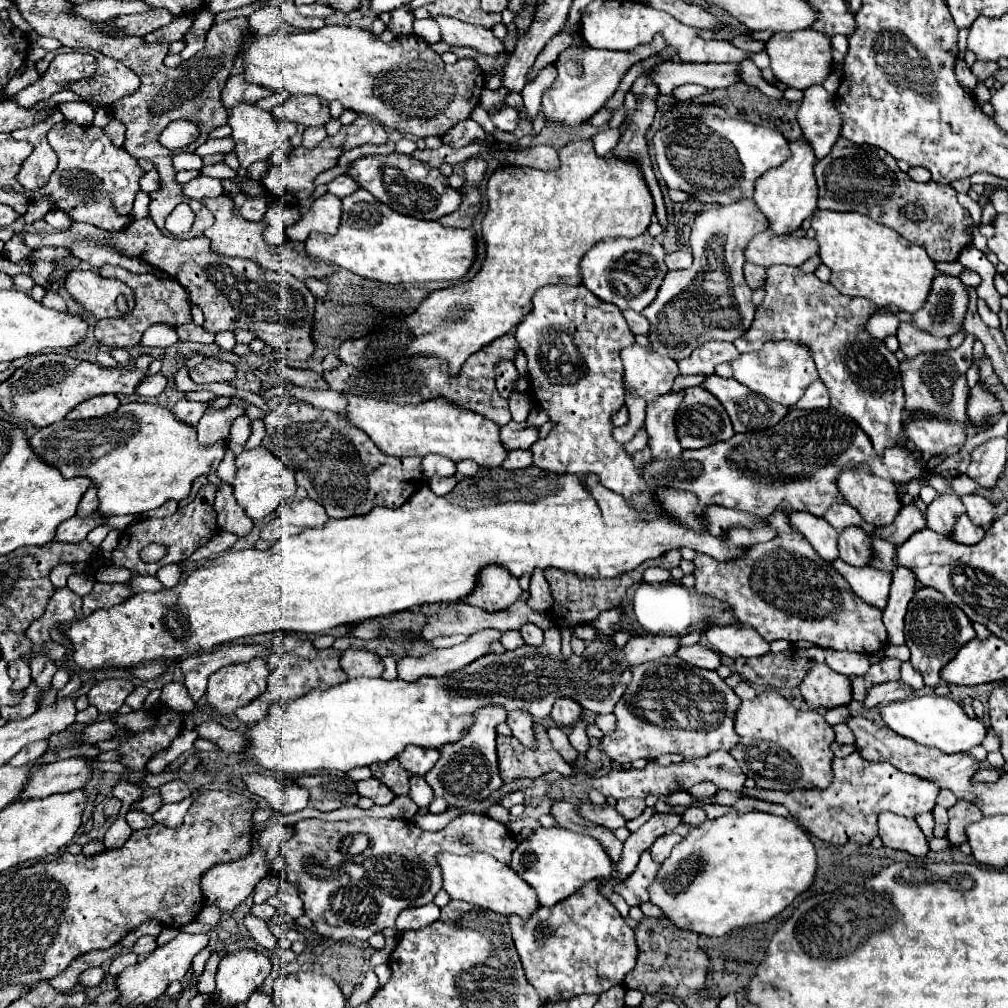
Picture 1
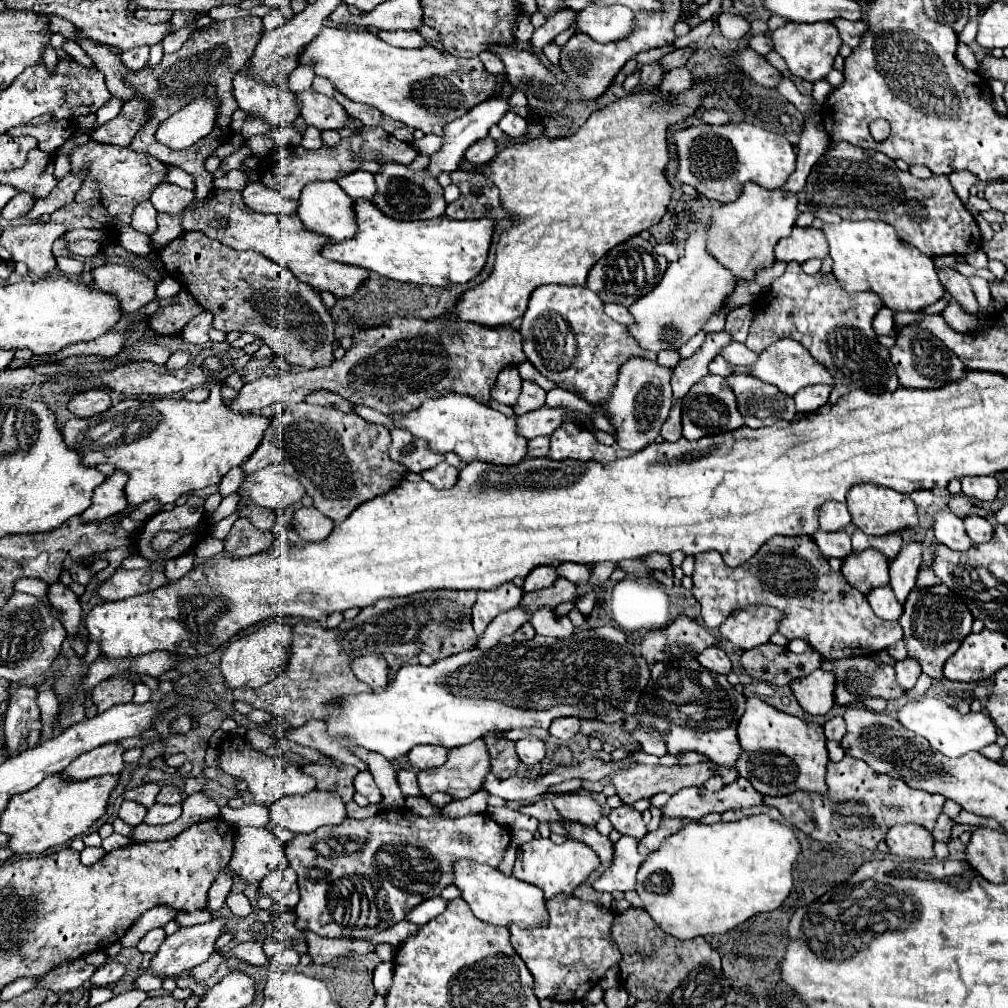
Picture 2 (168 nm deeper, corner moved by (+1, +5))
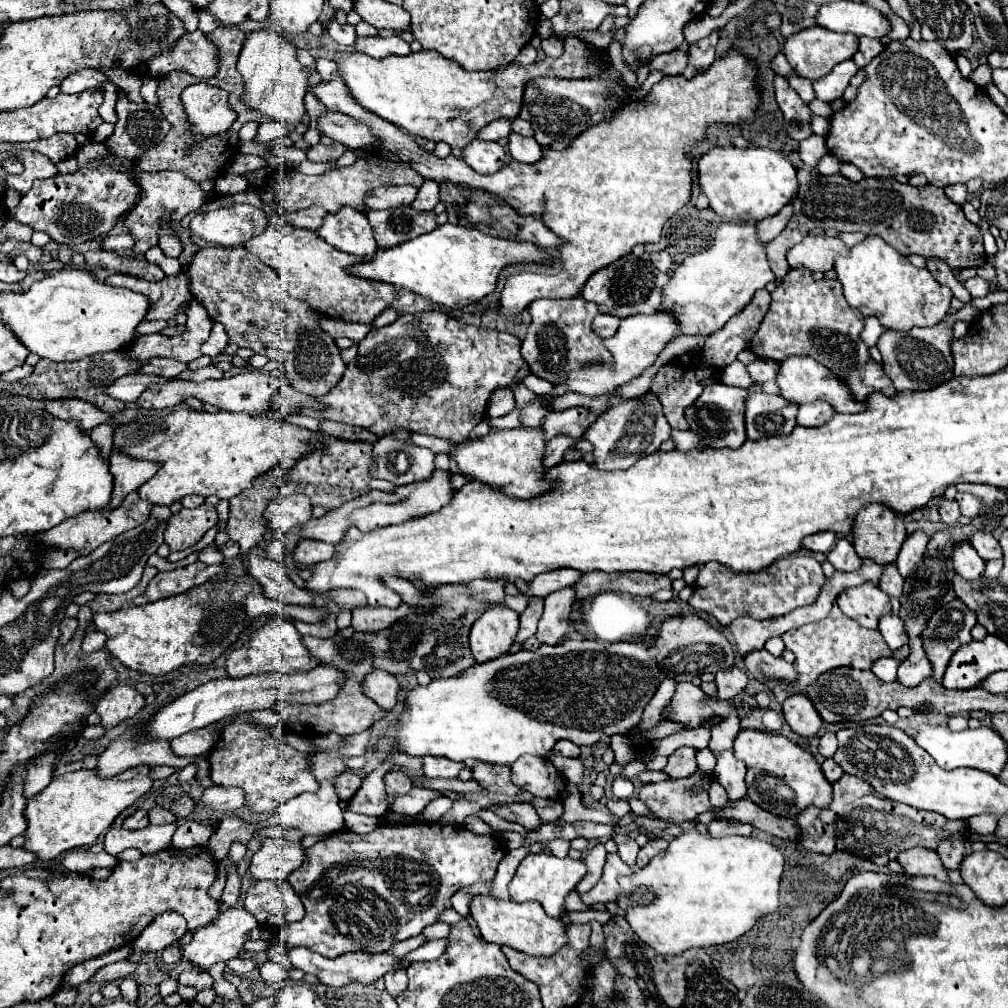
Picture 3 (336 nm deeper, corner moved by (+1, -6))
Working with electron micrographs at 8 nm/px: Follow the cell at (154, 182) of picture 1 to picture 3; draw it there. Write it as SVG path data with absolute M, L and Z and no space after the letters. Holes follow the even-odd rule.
M163 221L161 223L161 233L159 233L159 247L167 257L179 257L183 247L181 241L175 237L175 233L169 229L169 225Z

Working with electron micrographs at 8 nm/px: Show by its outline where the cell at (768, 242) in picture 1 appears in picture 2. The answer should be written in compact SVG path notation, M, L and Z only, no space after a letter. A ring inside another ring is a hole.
M795 226L793 232L781 238L775 246L775 260L777 262L807 262L811 258L827 258L829 244L825 234L819 228L799 228Z

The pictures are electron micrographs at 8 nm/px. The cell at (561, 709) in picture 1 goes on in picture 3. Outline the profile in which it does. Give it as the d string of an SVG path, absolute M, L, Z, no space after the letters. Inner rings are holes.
M557 741L553 751L563 757L579 757L579 747L575 747L571 741Z

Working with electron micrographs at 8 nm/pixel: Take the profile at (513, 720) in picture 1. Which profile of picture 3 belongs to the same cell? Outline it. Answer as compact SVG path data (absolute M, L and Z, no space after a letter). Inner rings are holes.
M519 757L511 765L511 781L535 797L561 801L567 797L567 787L559 771L553 767L549 759L543 757Z

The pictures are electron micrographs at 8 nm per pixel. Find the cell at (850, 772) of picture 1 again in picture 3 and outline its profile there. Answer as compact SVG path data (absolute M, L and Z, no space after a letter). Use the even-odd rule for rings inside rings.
M843 775L833 785L833 801L827 809L821 811L809 807L807 811L795 815L795 823L801 827L799 843L807 851L823 855L849 851L857 857L873 861L879 867L887 867L887 863L895 861L901 851L907 851L911 847L927 847L935 851L943 839L955 833L965 833L969 837L967 823L951 821L939 813L921 811L885 797L877 797L863 779L851 775Z

